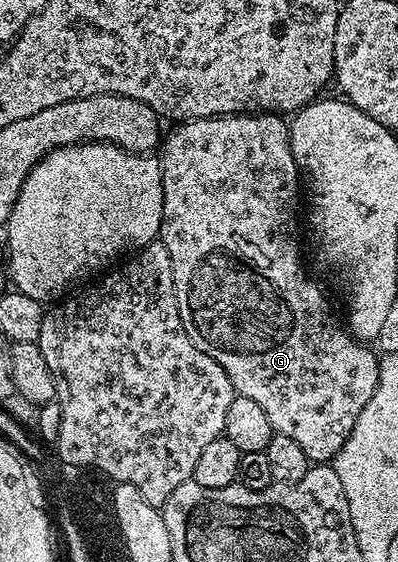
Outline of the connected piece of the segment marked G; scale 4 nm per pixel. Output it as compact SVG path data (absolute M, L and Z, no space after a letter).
M238 113L236 115L216 115L214 119L190 119L182 122L173 132L168 132L164 140L165 152L159 155L161 176L163 177L163 221L161 222L160 242L167 245L167 253L171 257L173 280L177 290L177 304L183 325L187 329L187 337L207 357L219 361L231 381L234 392L243 397L251 397L267 413L267 421L271 421L274 432L283 437L291 437L307 453L310 461L317 465L325 465L336 460L337 454L359 415L371 397L377 392L381 365L379 355L372 346L356 339L348 326L333 312L327 296L321 287L305 272L301 264L301 231L297 228L297 198L303 195L303 179L291 151L289 140L289 123L277 113Z

